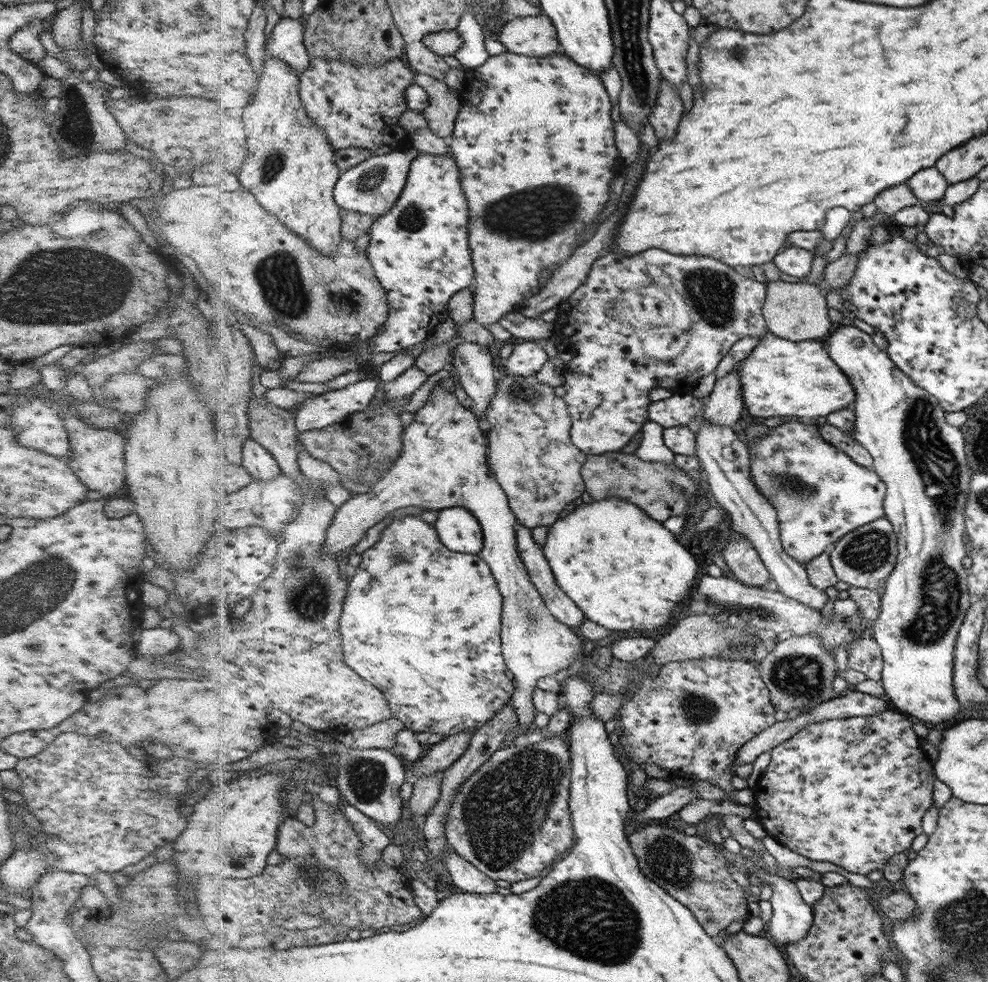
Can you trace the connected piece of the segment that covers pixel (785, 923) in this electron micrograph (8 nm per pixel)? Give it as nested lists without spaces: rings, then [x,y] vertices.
[[[757,867],[757,878],[773,888],[773,895],[769,900],[773,913],[770,921],[766,923],[768,937],[780,947],[800,942],[814,923],[814,908],[804,903],[794,880],[778,877],[766,868]]]

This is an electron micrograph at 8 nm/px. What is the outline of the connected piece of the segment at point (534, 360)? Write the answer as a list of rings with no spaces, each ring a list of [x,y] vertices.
[[[524,340],[516,344],[510,357],[504,360],[504,372],[510,376],[534,376],[542,369],[547,360],[548,354],[544,351],[541,341]]]

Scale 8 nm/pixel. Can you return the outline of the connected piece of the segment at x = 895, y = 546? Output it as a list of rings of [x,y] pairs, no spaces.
[[[886,517],[864,524],[844,535],[830,549],[829,557],[838,581],[853,588],[874,590],[887,581],[898,562],[899,541],[894,526]]]

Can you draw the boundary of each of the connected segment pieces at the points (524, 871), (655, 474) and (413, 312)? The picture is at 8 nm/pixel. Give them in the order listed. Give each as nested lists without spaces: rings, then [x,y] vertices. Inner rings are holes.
[[[559,736],[539,743],[522,742],[497,750],[461,788],[448,815],[450,844],[480,872],[494,880],[512,884],[526,878],[542,877],[560,854],[572,848],[574,835],[570,809],[572,752]]]
[[[621,450],[588,455],[587,463],[583,464],[583,475],[587,481],[587,492],[593,501],[618,496],[639,505],[658,521],[671,516],[683,516],[692,506],[692,500],[688,496],[698,496],[697,482],[686,471],[678,468],[676,463],[643,461],[634,453],[623,453]]]
[[[421,152],[420,157],[414,161],[410,174],[403,197],[389,214],[373,222],[372,241],[367,248],[378,278],[389,292],[391,305],[388,322],[371,342],[371,350],[374,352],[398,352],[424,342],[439,324],[434,324],[436,314],[449,310],[452,298],[471,286],[475,278],[471,245],[468,241],[470,207],[463,187],[464,170],[460,169],[455,153],[448,152],[448,155],[438,156]]]

